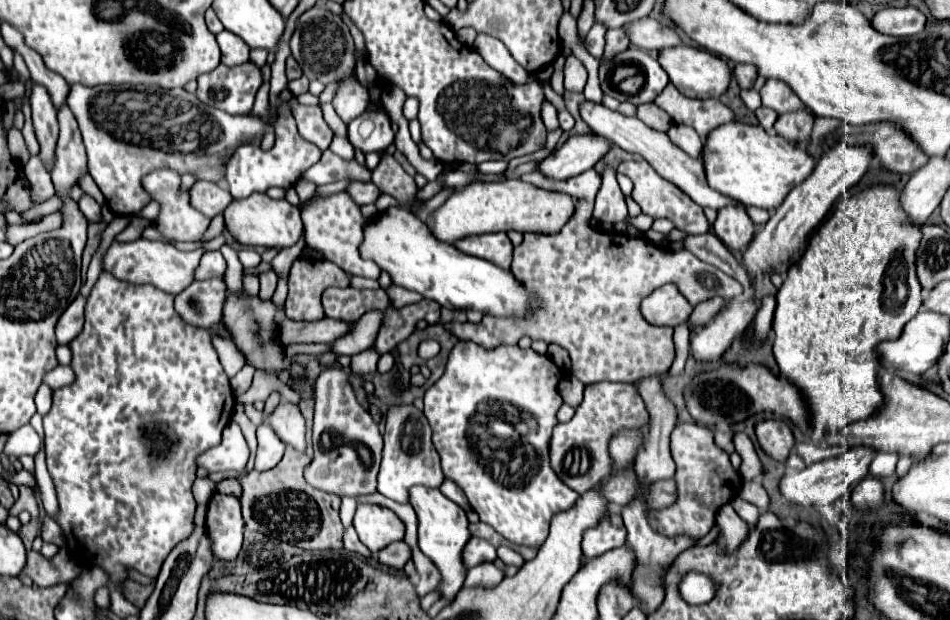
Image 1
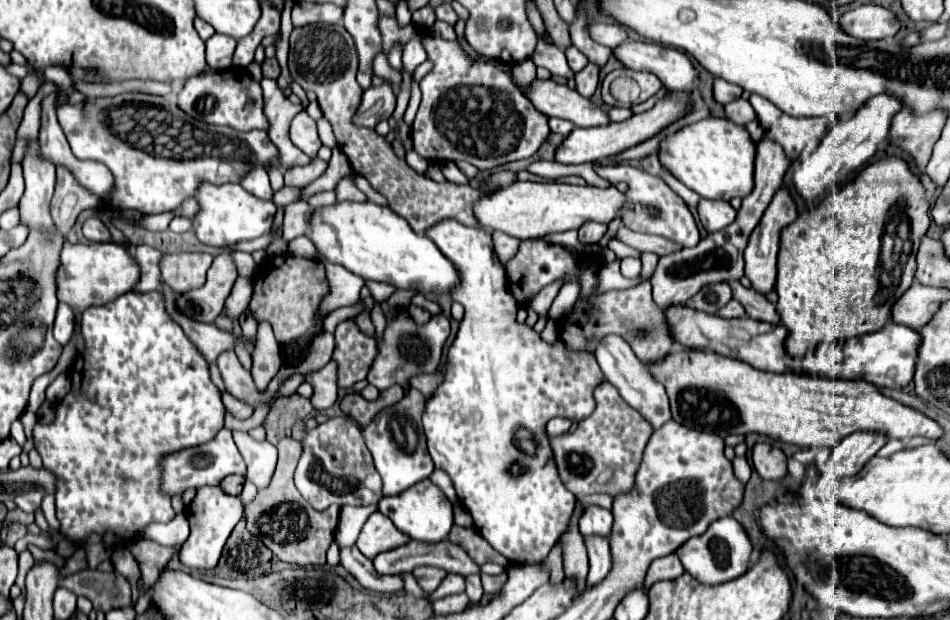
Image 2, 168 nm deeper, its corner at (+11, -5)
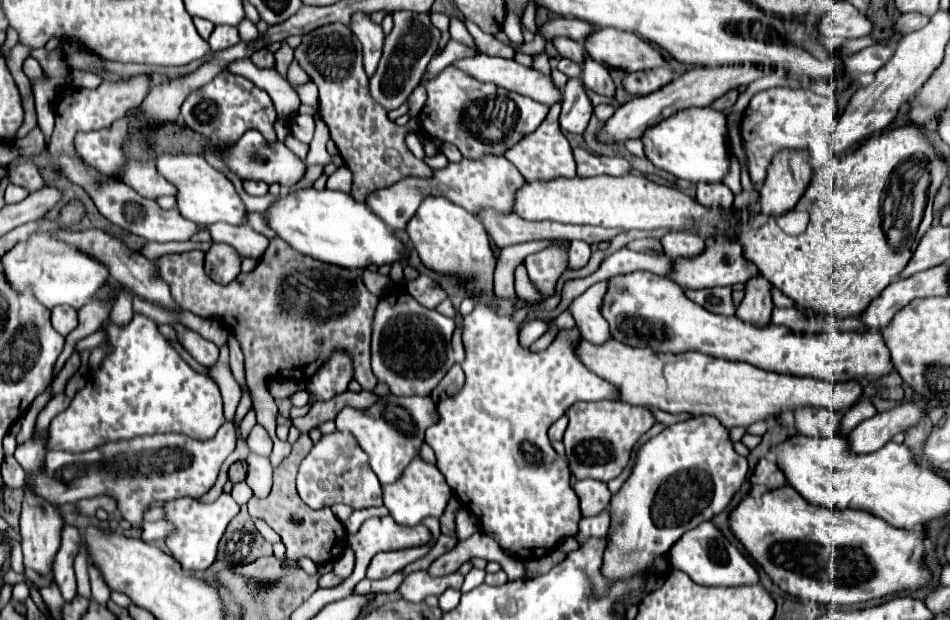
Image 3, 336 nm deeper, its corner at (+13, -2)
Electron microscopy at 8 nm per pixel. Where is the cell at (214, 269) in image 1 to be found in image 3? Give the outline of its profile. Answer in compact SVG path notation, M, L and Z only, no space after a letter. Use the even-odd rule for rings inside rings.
M280 238L270 240L260 264L252 272L238 276L238 286L220 286L210 280L204 272L204 252L200 250L166 254L158 260L160 278L168 284L172 300L182 310L224 322L240 342L258 424L262 424L274 440L270 454L274 468L288 458L290 444L276 438L278 408L274 398L266 392L268 378L282 376L306 382L332 358L332 352L348 352L352 356L354 380L370 392L378 384L370 368L370 332L378 296L364 286L356 268L324 264L288 248Z

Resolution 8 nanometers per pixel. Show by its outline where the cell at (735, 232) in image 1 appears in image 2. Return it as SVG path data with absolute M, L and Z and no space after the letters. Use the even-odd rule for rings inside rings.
M702 199L698 205L698 213L700 213L700 223L704 225L704 229L708 233L722 231L724 227L732 225L736 219L736 211L732 209L732 205L728 201Z

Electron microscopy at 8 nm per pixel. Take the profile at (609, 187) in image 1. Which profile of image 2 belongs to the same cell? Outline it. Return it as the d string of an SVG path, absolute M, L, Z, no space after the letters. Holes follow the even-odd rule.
M586 221L580 229L578 229L578 239L586 245L594 245L602 239L602 235L608 231L608 225L604 223L596 223L596 221Z

